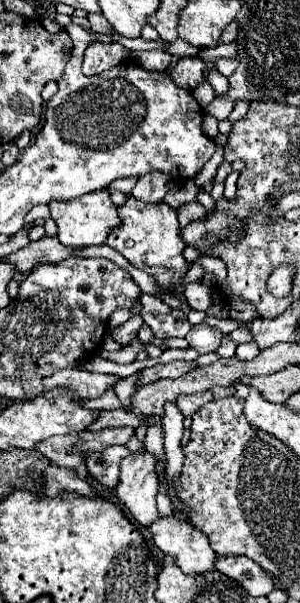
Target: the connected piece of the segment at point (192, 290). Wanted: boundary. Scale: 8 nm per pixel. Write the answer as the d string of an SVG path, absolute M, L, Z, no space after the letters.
M196 279L192 283L186 285L186 291L184 291L184 297L188 301L188 305L192 309L198 309L198 311L206 311L212 301L210 301L210 291L206 287L202 287L202 281Z

